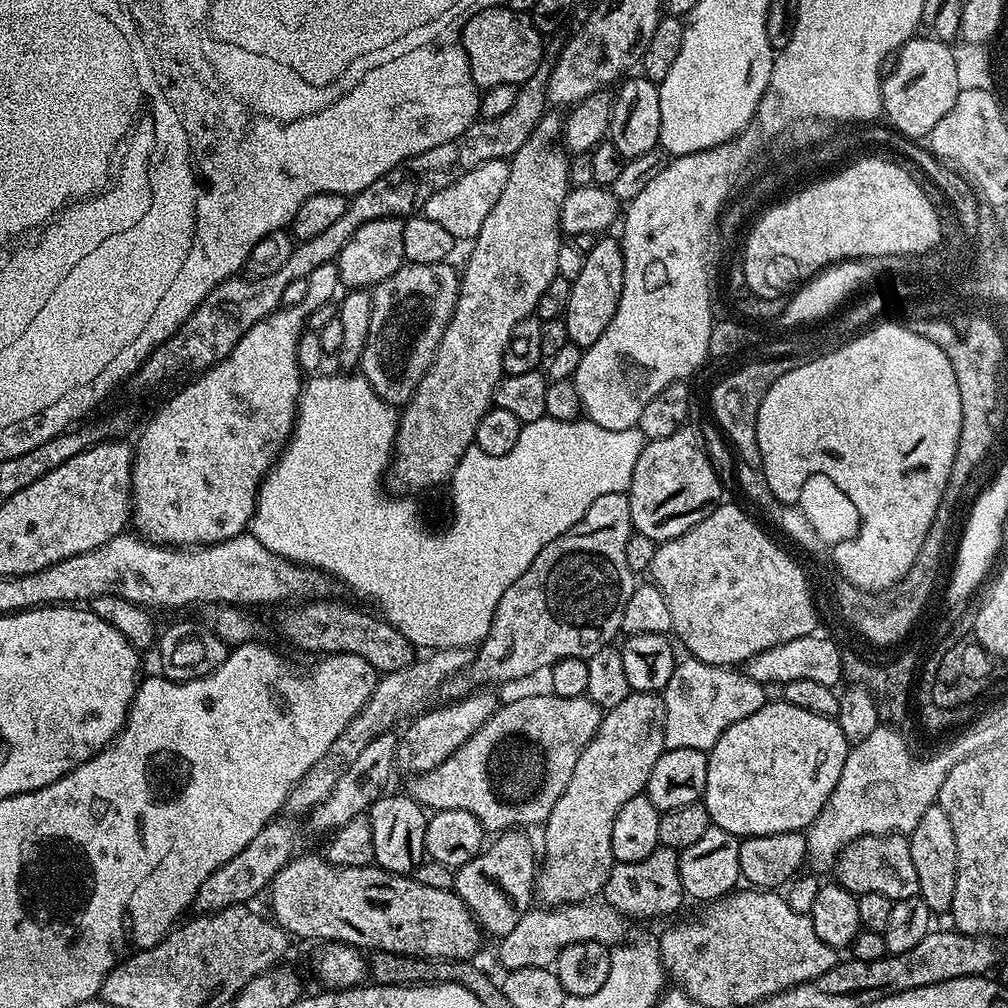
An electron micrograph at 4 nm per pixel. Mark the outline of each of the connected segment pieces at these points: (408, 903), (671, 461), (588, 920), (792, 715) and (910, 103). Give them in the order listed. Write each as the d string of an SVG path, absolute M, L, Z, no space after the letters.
M296 854L288 865L278 870L278 874L270 882L266 896L272 899L271 915L275 923L285 933L293 932L304 940L350 944L361 950L393 952L403 956L429 956L435 960L472 960L480 948L482 929L472 911L455 891L434 890L434 886L422 886L422 882L411 875L388 872L384 868L338 868L329 864L323 855Z
M691 427L679 428L670 438L658 438L645 443L642 454L638 454L638 462L634 466L632 481L627 490L628 501L630 502L630 518L635 531L646 534L646 538L663 542L673 540L686 530L690 530L702 518L706 518L709 512L721 503L720 476L712 465L710 457L704 453L704 444L696 432L691 432Z
M600 902L540 906L537 912L525 911L520 920L499 941L500 964L504 970L514 968L552 968L558 954L574 942L593 940L599 944L615 945L624 932L625 917Z
M783 702L765 703L757 712L750 714L750 718L742 718L742 722L734 722L734 726L730 726L730 730L726 730L726 734L722 734L722 738L718 738L716 745L708 752L706 790L704 791L704 799L702 801L704 808L715 827L741 838L807 830L812 827L812 824L818 818L818 814L830 798L834 786L838 786L838 778L842 774L842 766L848 757L849 747L839 723L833 717L814 714L810 710L802 710L802 706L794 706L793 704Z
M913 38L905 42L895 57L897 60L892 73L889 76L887 73L882 80L883 115L888 115L887 123L904 138L927 137L934 126L938 126L938 122L950 114L950 106L954 106L960 93L955 51L945 41L920 39Z

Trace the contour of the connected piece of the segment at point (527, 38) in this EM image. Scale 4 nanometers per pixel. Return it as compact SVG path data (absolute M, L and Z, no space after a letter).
M507 6L487 8L464 23L462 39L470 74L481 90L503 84L527 85L530 77L542 66L542 33L534 26L529 13L515 13Z

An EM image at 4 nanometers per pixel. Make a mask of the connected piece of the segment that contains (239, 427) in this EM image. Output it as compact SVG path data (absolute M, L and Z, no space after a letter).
M335 263L318 266L307 281L308 293L302 302L281 307L262 318L262 322L250 326L228 356L192 378L181 392L174 393L141 430L132 457L130 516L141 537L165 546L207 546L239 536L251 525L260 483L283 452L296 422L302 391L298 338L307 325L308 315L318 310L318 306L335 301L336 288L341 287L340 271Z

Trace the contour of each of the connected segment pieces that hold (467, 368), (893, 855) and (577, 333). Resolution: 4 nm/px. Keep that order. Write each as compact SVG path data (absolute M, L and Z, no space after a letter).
M546 114L538 122L538 126L534 126L534 130L530 134L530 138L526 138L526 142L522 142L522 146L510 157L509 177L506 178L505 189L499 195L497 202L494 203L490 214L487 214L486 220L482 224L482 228L478 235L475 236L472 245L472 253L468 256L468 265L462 268L462 279L460 281L460 294L456 303L456 312L450 318L450 322L446 326L446 330L442 336L439 347L436 350L436 356L432 360L429 367L419 384L416 386L416 393L408 399L408 403L403 405L402 411L399 413L396 421L396 442L394 445L394 455L390 461L390 466L398 472L399 480L411 482L417 490L428 490L433 486L431 484L440 484L451 477L452 471L458 466L458 462L462 458L462 454L466 454L466 450L473 447L476 442L476 431L478 430L478 422L482 422L482 418L493 407L496 399L496 387L499 386L504 376L504 367L502 366L502 354L506 354L506 342L510 342L510 333L513 332L514 326L518 326L518 322L522 322L522 318L533 315L538 306L538 298L542 298L542 290L546 290L546 286L550 286L550 282L554 282L554 278L558 274L558 250L562 243L562 233L560 230L560 211L562 210L562 202L568 196L570 185L568 182L568 161L569 153L566 151L562 143L562 120L558 115Z
M860 836L840 852L834 865L835 879L848 892L886 894L892 901L910 900L919 893L918 874L910 859L908 836Z
M606 238L597 239L597 244L594 245L592 249L587 249L584 261L582 262L582 270L578 270L578 274L571 277L572 289L570 290L570 306L566 306L562 317L566 330L568 331L569 341L578 345L582 350L589 348L594 342L598 342L598 338L602 338L606 326L610 326L610 318L614 318L614 310L618 310L618 298L622 298L624 249L619 239L602 239Z

